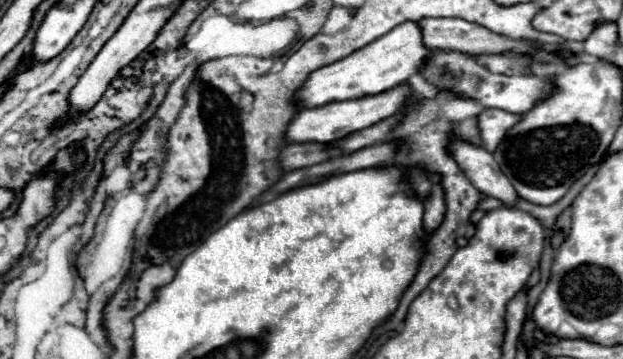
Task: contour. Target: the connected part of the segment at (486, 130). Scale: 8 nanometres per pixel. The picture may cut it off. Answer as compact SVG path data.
M483 109L477 115L477 125L479 125L479 135L481 143L487 151L495 151L495 147L501 143L505 137L507 129L511 129L519 121L519 115L501 111L501 109Z

